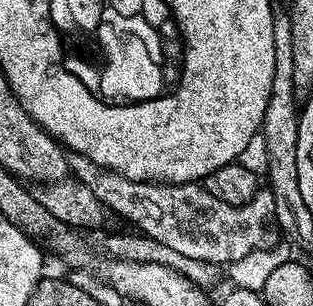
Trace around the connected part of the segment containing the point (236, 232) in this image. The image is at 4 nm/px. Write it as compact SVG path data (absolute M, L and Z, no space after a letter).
M69 151L67 155L71 175L115 217L128 220L139 233L158 240L183 256L226 266L254 250L270 250L279 245L274 196L267 188L260 188L249 203L236 207L220 202L201 183L134 181L94 163L81 153Z

